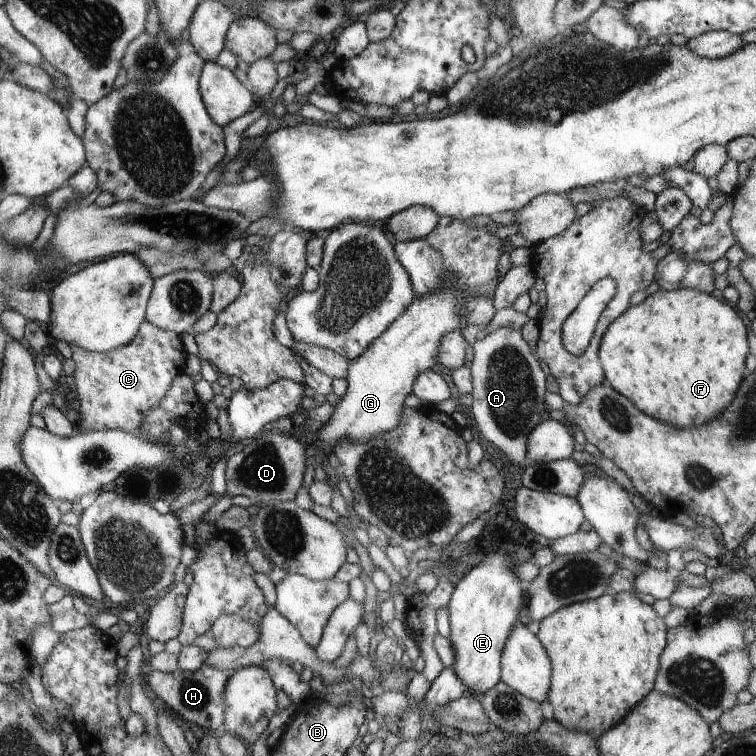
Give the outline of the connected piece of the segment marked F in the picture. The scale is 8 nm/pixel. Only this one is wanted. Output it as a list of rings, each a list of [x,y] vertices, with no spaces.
[[[683,288],[680,290],[662,291],[648,296],[640,305],[631,306],[622,316],[608,326],[604,333],[603,340],[599,346],[599,359],[602,361],[603,371],[606,373],[611,387],[622,396],[628,397],[640,412],[645,412],[646,416],[651,416],[654,420],[665,422],[666,424],[676,426],[676,428],[696,428],[702,424],[708,424],[710,420],[718,418],[724,408],[730,406],[730,402],[736,398],[736,392],[742,384],[744,377],[748,376],[745,366],[746,358],[749,353],[749,342],[747,340],[746,324],[740,318],[740,314],[724,300],[718,300],[711,293],[705,293],[699,290]]]

